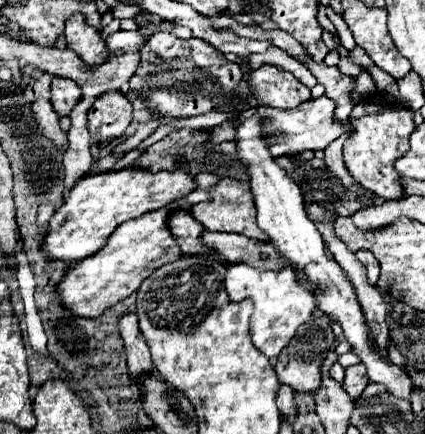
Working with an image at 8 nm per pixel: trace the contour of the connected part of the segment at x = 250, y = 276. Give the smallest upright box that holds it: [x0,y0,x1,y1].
[226,263,324,359]

